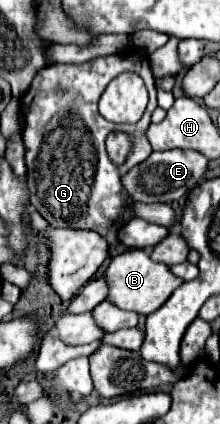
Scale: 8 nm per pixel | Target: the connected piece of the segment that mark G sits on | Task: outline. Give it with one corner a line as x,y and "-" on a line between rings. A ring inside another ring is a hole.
141,51
129,53
129,57
97,57
87,63
57,63
41,69
29,87
29,93
21,99
21,113
23,113
23,143
25,143
25,163
27,163
27,185
31,193
31,205
41,213
41,217
51,227
65,227
65,229
81,229
81,231
97,231
99,227
109,229
117,223
123,213
133,205
131,195
125,191
121,177
129,173
135,165
145,161
151,155
151,145
145,139
145,129
151,123
151,113
157,107
157,91
155,91
155,77
149,73
149,59
-
131,71
137,73
149,91
149,105
145,115
135,125
117,125
103,119
97,111
99,95
105,91
107,83
117,75
-
111,131
125,131
135,135
135,145
127,161
117,167
109,161
105,151
105,137

